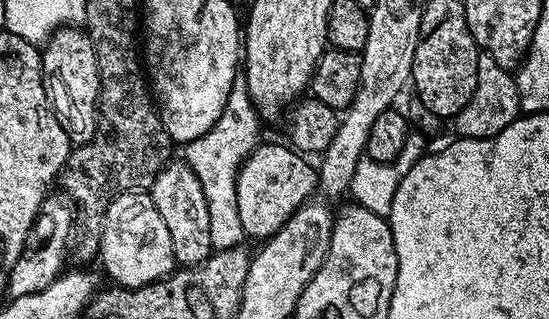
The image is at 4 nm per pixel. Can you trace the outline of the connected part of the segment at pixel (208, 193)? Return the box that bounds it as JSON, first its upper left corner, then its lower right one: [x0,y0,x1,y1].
[185,81,261,251]

